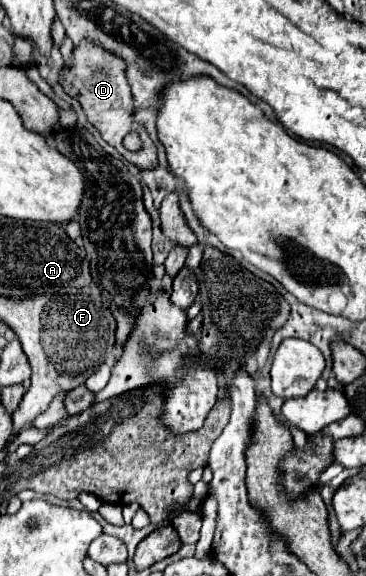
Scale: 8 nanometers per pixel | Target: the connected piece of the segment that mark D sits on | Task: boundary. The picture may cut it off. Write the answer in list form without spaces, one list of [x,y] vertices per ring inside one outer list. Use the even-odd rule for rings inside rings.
[[[82,41],[74,51],[72,51],[72,59],[70,61],[64,61],[62,65],[62,71],[60,71],[60,85],[64,87],[64,91],[74,97],[88,121],[100,131],[102,139],[106,143],[110,143],[112,147],[116,147],[122,157],[126,161],[130,161],[132,165],[140,167],[140,169],[154,169],[158,167],[158,151],[156,151],[156,145],[154,141],[148,137],[144,125],[140,125],[136,119],[134,119],[134,101],[132,101],[132,93],[130,93],[130,85],[126,81],[126,63],[122,63],[114,53],[102,49],[100,45],[92,43],[92,41]],[[128,131],[140,131],[140,137],[144,141],[144,149],[138,151],[138,153],[130,153],[124,149],[122,145],[122,139],[124,135],[128,135]]]

